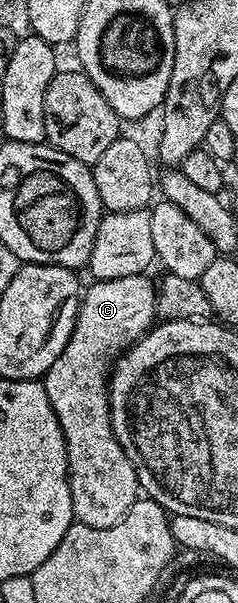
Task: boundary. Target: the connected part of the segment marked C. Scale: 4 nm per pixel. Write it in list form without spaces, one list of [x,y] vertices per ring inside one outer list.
[[[144,274],[90,282],[90,287],[88,284],[81,296],[81,307],[77,311],[77,320],[67,345],[63,353],[55,357],[55,365],[51,365],[51,369],[47,369],[47,373],[43,376],[45,392],[51,401],[51,409],[55,409],[55,417],[59,417],[59,425],[63,429],[63,437],[67,445],[67,465],[69,466],[74,520],[83,525],[91,525],[95,529],[107,529],[115,525],[139,498],[135,465],[131,465],[127,453],[123,453],[111,425],[109,380],[117,360],[150,327],[154,326],[158,318],[157,283],[149,278],[148,274]]]

